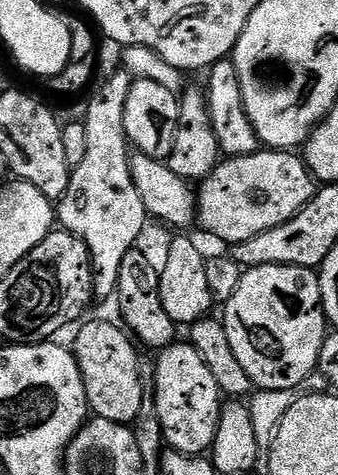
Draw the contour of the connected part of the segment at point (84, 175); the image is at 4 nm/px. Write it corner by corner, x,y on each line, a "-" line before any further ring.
118,70
99,89
87,108
85,123
89,147
81,166
71,170
71,181
57,202
57,220
62,231
72,232
87,244
91,255
93,296
96,301
116,295
121,278
121,262
138,244
143,227
149,224
145,202
137,194
131,177
131,157
125,134
125,98
131,89
131,75

